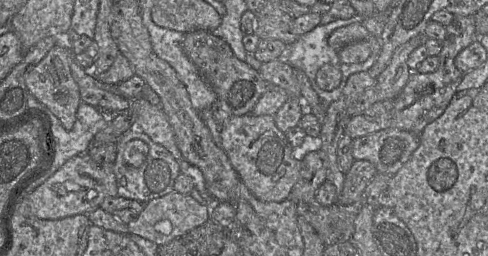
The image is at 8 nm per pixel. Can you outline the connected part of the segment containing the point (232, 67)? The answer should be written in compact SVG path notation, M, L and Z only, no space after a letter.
M198 30L185 33L182 50L218 99L226 102L234 116L250 114L267 89L268 83L261 74L245 61L239 60L230 45L211 31Z

